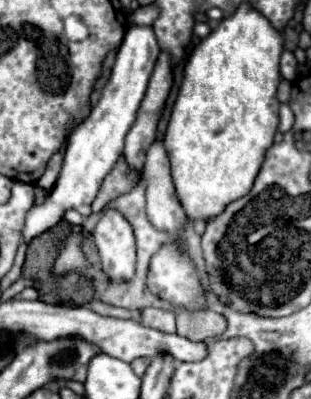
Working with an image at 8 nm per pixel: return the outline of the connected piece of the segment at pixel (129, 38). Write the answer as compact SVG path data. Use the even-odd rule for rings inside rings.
M153 26L127 28L121 48L117 52L115 66L111 70L111 78L109 78L107 86L103 88L97 106L69 136L69 146L65 150L63 168L61 168L57 184L49 192L49 198L45 200L45 204L33 206L27 212L25 228L21 232L23 242L29 242L35 236L51 230L63 218L63 212L69 208L75 208L83 216L91 214L91 202L95 200L103 178L109 174L109 170L113 168L113 164L117 162L117 158L123 152L123 140L135 122L137 108L139 108L141 100L145 98L147 82L151 78L151 72L155 68L159 52L161 52L161 48L159 48Z

